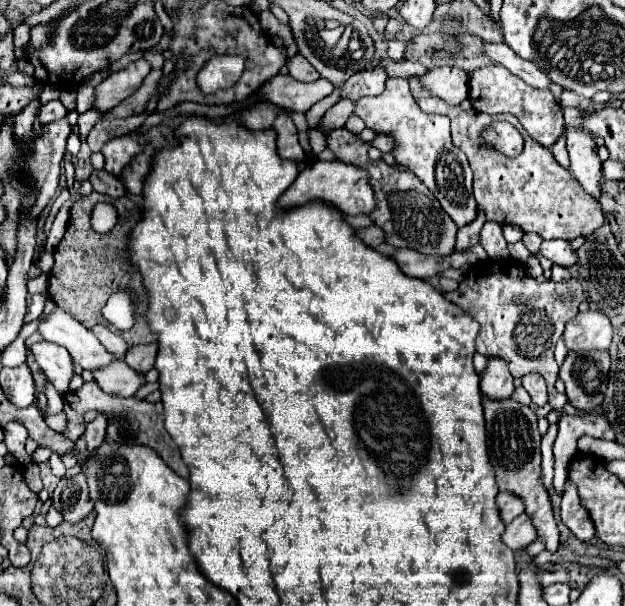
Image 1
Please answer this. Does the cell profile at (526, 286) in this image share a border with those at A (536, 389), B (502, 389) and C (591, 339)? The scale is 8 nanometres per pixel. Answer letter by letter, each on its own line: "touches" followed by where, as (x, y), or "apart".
A: touches (543, 380)
B: touches (504, 365)
C: touches (567, 322)

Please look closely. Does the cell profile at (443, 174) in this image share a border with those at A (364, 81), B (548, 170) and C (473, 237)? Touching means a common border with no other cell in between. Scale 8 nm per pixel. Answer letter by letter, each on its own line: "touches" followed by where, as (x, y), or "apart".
A: touches (376, 94)
B: touches (469, 166)
C: touches (472, 220)

